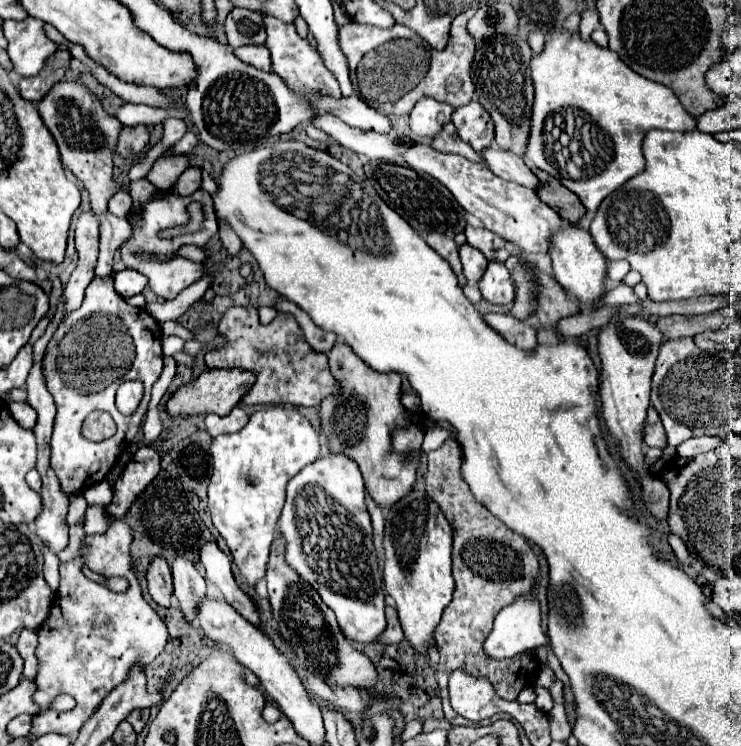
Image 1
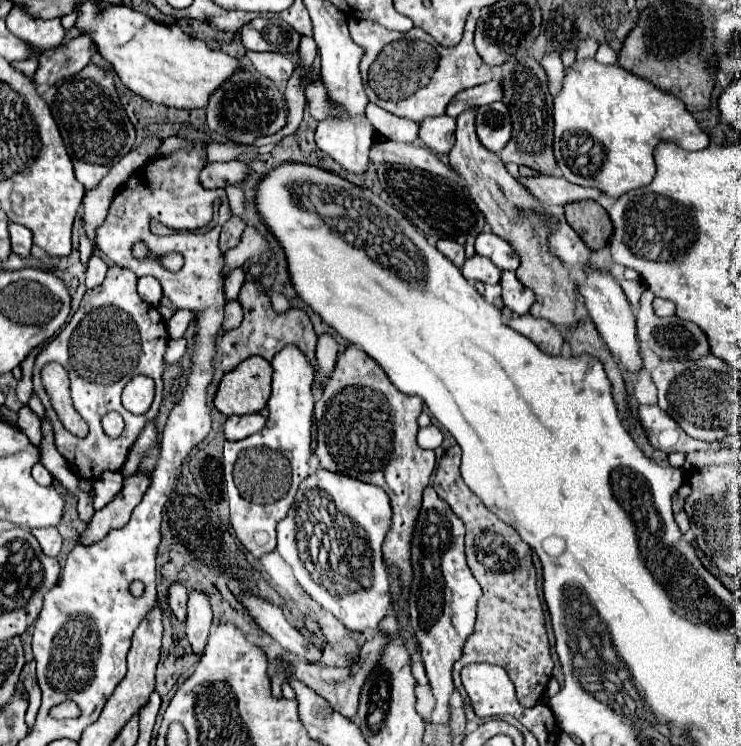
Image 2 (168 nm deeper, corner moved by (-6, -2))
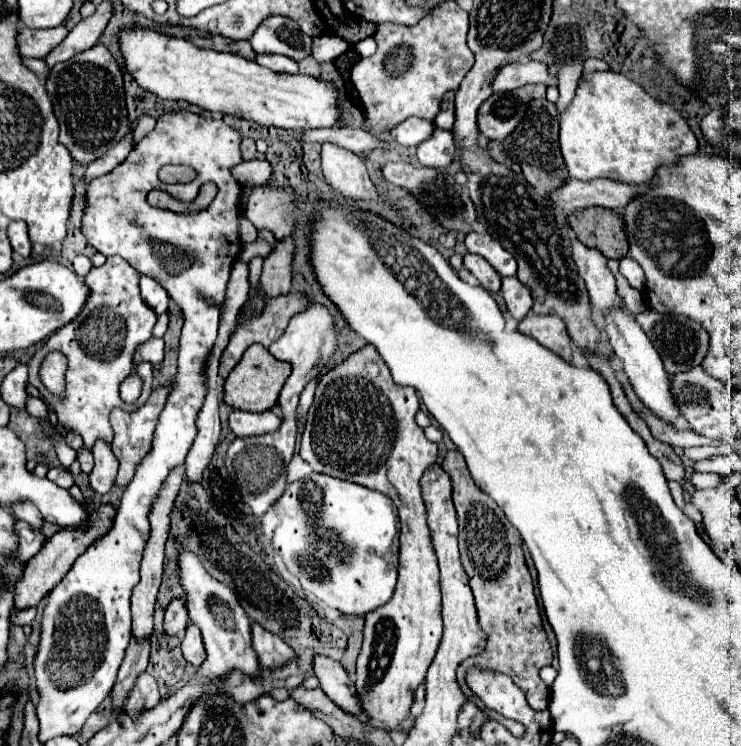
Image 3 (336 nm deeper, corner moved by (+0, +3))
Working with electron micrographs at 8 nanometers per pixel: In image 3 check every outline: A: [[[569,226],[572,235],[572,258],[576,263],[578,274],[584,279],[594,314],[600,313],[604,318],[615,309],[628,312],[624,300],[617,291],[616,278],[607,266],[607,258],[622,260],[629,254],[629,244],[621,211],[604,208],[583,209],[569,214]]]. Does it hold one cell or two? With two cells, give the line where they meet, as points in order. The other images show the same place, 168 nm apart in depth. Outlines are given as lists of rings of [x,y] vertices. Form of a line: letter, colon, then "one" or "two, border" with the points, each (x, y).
A: two, border (574, 237), (588, 247), (596, 248), (606, 258)

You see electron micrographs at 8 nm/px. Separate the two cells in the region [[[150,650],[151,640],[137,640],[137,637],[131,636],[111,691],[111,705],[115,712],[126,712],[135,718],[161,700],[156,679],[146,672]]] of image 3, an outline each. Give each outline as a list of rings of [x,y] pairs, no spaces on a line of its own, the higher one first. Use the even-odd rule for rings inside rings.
[[[133,635],[126,648],[124,660],[122,660],[120,670],[117,673],[117,681],[111,691],[113,709],[119,714],[125,713],[123,710],[126,697],[132,692],[136,679],[146,671],[151,650],[151,640],[141,639]]]
[[[146,671],[136,679],[132,692],[126,697],[123,710],[135,718],[144,709],[151,709],[161,700],[161,694],[156,679]]]

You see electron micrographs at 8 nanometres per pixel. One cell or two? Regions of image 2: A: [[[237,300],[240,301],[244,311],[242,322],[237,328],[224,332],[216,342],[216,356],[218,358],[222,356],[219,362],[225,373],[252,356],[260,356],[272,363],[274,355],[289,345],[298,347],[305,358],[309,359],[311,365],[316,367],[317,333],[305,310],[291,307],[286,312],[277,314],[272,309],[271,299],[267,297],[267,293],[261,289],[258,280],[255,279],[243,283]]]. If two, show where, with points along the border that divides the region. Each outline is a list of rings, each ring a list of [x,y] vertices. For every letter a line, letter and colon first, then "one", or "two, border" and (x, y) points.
A: one

